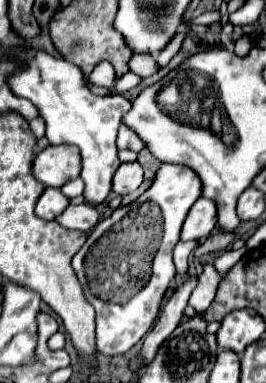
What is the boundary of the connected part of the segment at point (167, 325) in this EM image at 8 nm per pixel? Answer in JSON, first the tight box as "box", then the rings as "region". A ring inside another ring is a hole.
{"box":[141,276,197,366],"region":[[[187,276],[183,280],[183,284],[175,290],[175,294],[171,298],[167,298],[167,302],[161,306],[161,314],[159,314],[153,330],[145,336],[145,342],[143,342],[143,348],[141,348],[145,366],[155,358],[161,342],[179,326],[179,322],[183,318],[183,310],[185,310],[187,300],[189,300],[195,286],[197,286],[197,278]]]}

